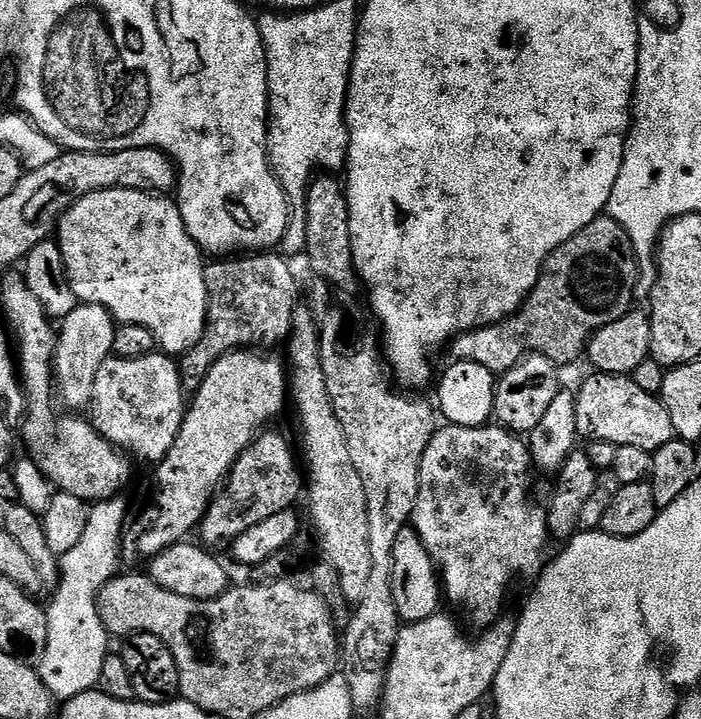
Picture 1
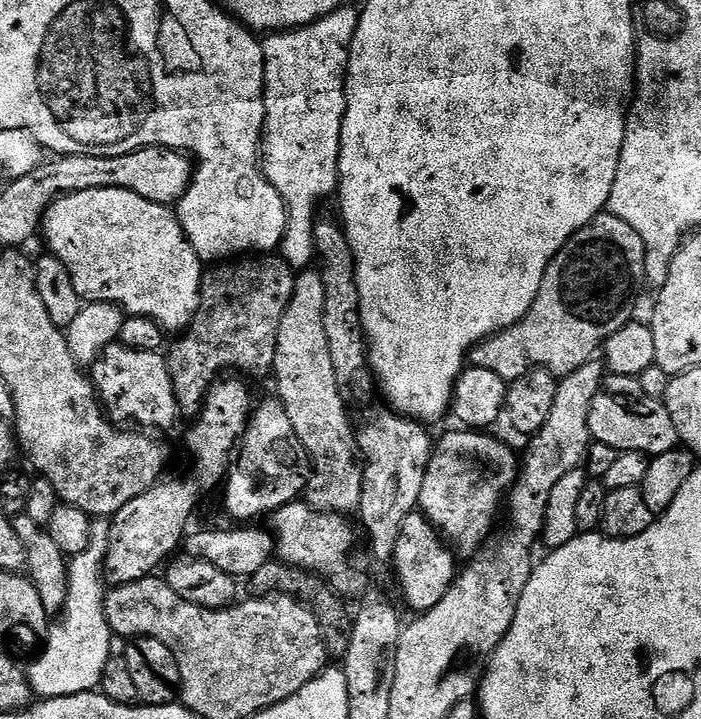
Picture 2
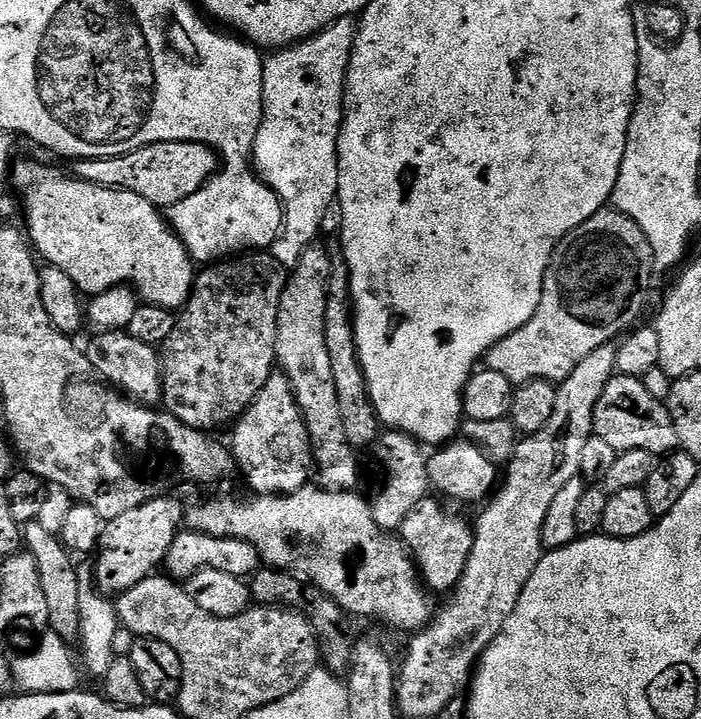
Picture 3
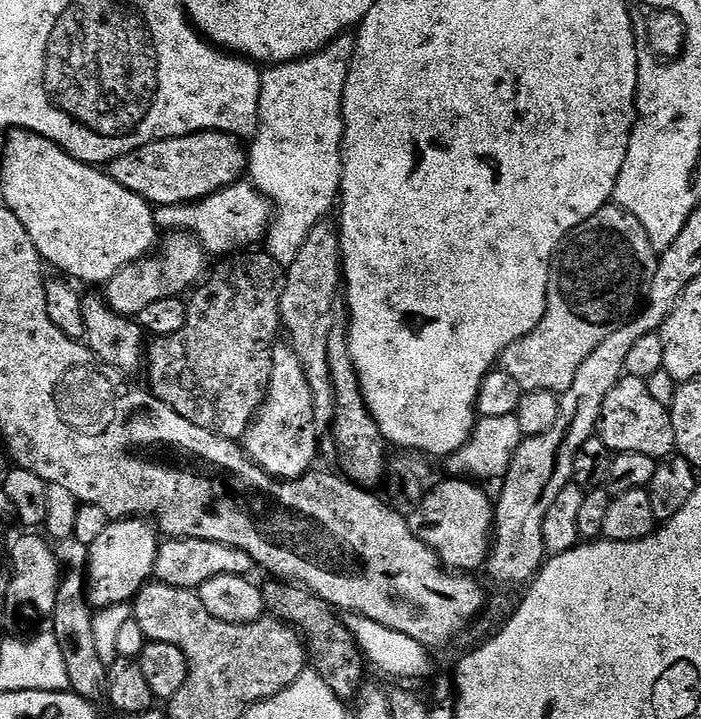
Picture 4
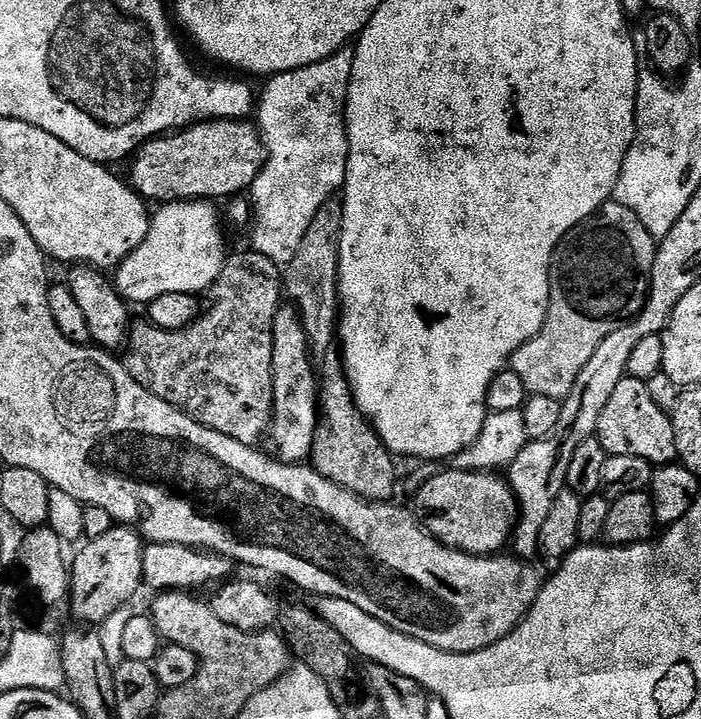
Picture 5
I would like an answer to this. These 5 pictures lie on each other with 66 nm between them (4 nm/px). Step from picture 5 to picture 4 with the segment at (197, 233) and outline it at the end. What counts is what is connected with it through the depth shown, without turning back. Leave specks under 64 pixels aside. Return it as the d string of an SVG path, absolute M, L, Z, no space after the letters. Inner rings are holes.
M173 231L165 236L168 237L165 240L163 237L158 248L160 256L153 255L151 258L137 260L135 264L127 264L122 270L118 270L118 274L114 274L114 278L108 280L106 299L118 314L139 317L140 312L150 306L150 302L158 302L167 296L180 296L201 283L206 272L206 253L200 241L187 232Z

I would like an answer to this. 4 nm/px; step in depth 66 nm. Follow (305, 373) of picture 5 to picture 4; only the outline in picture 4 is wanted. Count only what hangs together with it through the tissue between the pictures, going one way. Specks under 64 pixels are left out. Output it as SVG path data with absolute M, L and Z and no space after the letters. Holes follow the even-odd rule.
M277 342L272 351L272 369L270 370L270 386L268 396L256 412L256 418L246 430L242 441L244 453L252 463L257 464L268 476L278 480L297 480L298 477L313 471L316 451L320 448L321 429L316 426L314 418L314 398L310 394L310 384L306 382L302 362L298 362L298 354L286 342Z

